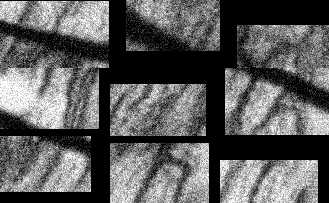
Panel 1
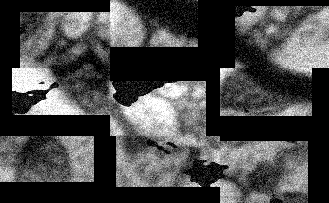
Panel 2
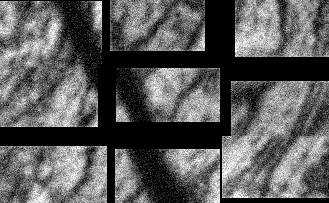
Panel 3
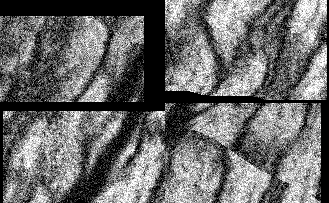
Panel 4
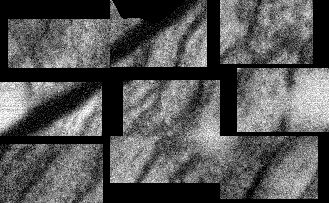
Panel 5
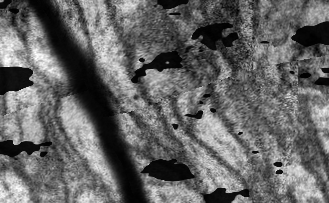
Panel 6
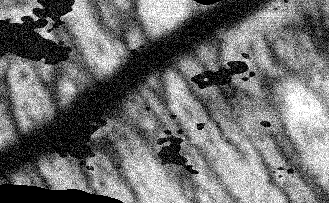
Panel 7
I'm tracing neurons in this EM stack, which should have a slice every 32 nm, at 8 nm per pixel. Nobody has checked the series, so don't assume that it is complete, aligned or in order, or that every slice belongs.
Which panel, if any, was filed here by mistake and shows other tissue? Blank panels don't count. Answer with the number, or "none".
2

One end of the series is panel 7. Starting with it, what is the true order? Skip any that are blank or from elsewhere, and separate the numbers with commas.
7, 1, 5, 6, 4, 3

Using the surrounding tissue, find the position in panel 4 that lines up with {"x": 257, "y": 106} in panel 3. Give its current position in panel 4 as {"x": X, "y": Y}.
{"x": 282, "y": 158}

